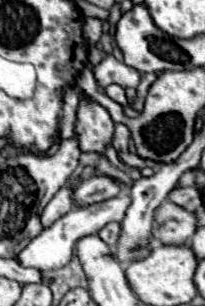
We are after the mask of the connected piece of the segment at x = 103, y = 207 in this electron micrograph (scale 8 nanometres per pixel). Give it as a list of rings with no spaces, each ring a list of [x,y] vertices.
[[[123,193],[123,195],[117,195],[109,201],[101,201],[97,205],[87,205],[85,209],[71,209],[65,217],[57,219],[49,229],[43,229],[43,233],[39,237],[35,237],[19,255],[17,255],[17,261],[25,267],[35,267],[35,269],[59,269],[63,265],[69,263],[71,255],[73,255],[73,247],[77,243],[79,237],[85,237],[85,235],[91,235],[91,233],[97,233],[101,227],[105,227],[107,223],[111,221],[123,221],[125,213],[127,213],[127,207],[129,207],[129,201],[131,201],[131,195]]]

